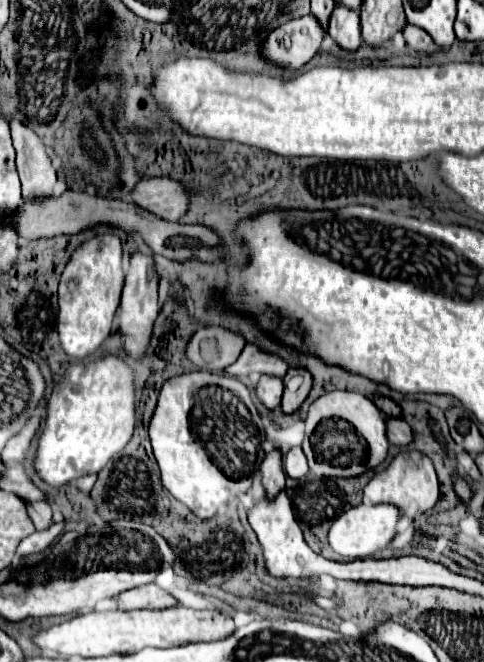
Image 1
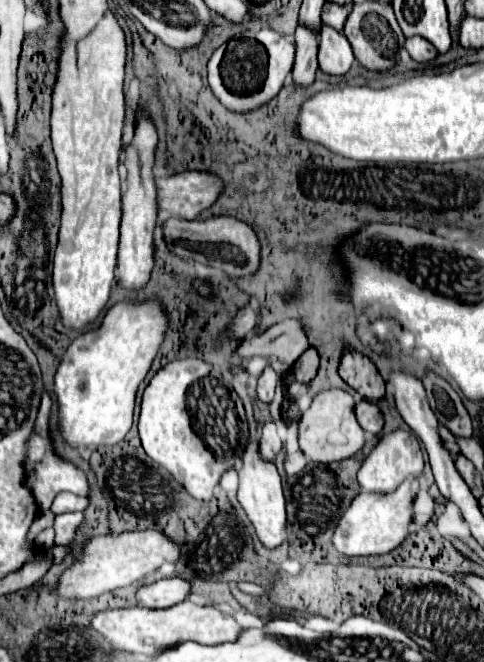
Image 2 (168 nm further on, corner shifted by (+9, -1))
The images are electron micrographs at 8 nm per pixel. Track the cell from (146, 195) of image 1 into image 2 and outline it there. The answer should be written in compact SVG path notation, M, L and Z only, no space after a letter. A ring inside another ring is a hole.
M182 172L182 174L172 174L168 178L158 178L156 190L158 190L160 210L166 210L168 214L180 216L184 220L194 220L202 210L214 204L218 192L222 190L222 182L216 176L210 176L208 172Z

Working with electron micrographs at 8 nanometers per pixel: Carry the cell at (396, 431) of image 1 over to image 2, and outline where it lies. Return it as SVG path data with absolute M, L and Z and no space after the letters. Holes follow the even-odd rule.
M360 400L356 404L356 416L358 416L358 422L362 422L362 428L370 434L380 434L382 428L384 428L384 416L380 412L380 408L374 404L374 402L366 402L366 400Z

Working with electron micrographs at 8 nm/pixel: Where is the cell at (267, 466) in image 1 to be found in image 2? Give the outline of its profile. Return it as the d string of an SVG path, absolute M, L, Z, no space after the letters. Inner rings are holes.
M268 422L268 424L264 424L264 428L262 428L260 456L262 456L262 460L266 460L266 462L274 462L278 450L282 450L282 440L280 440L280 436L278 436L278 432L276 432L276 424L274 424L274 422Z

